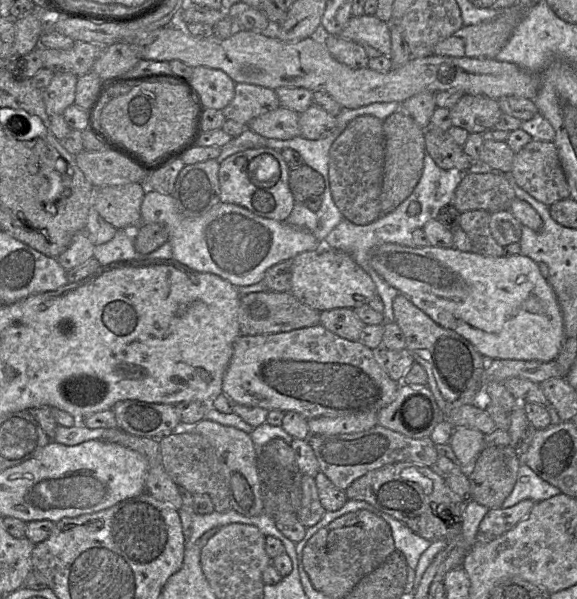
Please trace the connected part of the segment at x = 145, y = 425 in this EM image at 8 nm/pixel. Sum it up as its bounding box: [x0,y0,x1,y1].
[112,400,180,439]

